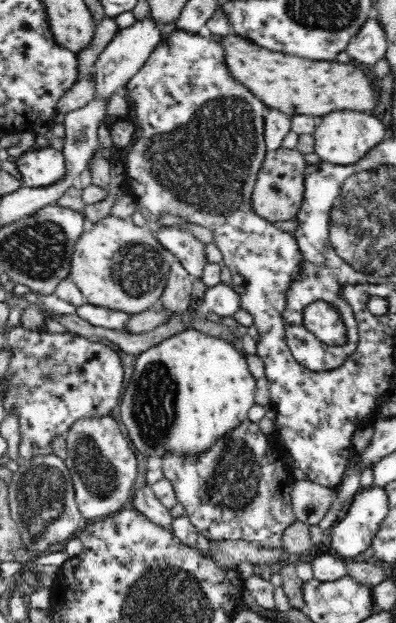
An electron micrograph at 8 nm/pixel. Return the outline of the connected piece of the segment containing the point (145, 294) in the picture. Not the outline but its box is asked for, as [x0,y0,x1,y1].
[69,216,175,315]

